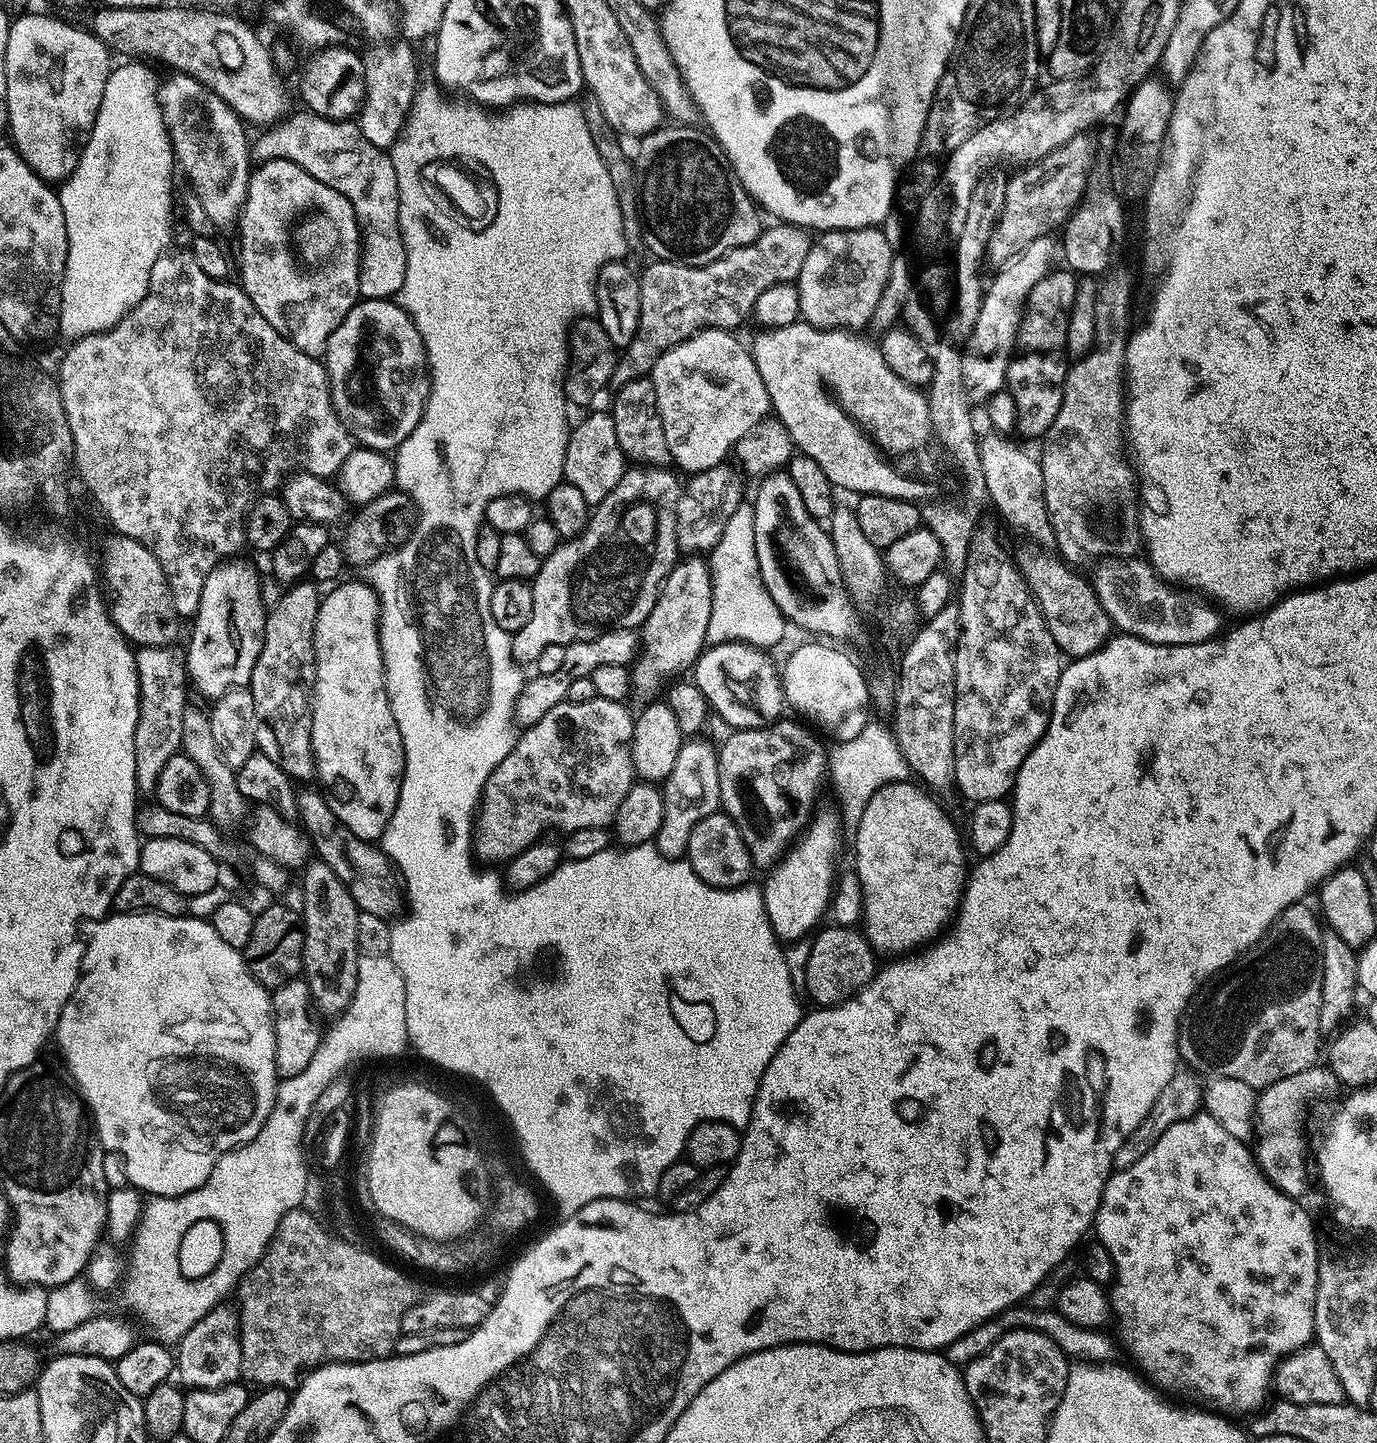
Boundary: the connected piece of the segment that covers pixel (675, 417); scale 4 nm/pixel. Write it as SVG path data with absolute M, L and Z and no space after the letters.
M701 328L688 340L666 350L650 373L658 414L662 418L662 430L666 430L666 446L672 455L671 463L681 473L695 474L719 469L725 463L723 460L733 455L739 440L769 415L766 382L762 382L762 374L758 374L758 366L754 366L751 351L745 345L743 348L732 336L735 335L723 328Z

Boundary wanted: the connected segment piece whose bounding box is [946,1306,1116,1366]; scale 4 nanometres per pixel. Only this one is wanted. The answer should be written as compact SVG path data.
M1017 1306L1007 1308L1001 1312L995 1320L987 1320L984 1324L979 1324L974 1330L967 1332L958 1338L946 1349L948 1361L957 1366L963 1366L971 1362L974 1358L978 1358L982 1354L986 1354L986 1350L990 1350L990 1346L994 1346L994 1342L998 1342L998 1338L1002 1338L1006 1332L1013 1332L1019 1328L1029 1328L1035 1332L1046 1334L1046 1338L1050 1338L1056 1343L1064 1355L1076 1362L1085 1364L1093 1364L1095 1366L1104 1366L1112 1359L1116 1348L1112 1345L1112 1340L1108 1336L1103 1336L1103 1331L1095 1328L1083 1328L1074 1322L1070 1322L1059 1310L1044 1311L1042 1309L1034 1309L1029 1306Z

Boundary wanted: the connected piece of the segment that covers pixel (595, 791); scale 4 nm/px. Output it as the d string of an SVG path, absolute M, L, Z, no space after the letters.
M596 695L590 702L570 702L565 700L563 704L554 706L550 714L543 718L538 718L536 724L527 725L517 735L516 745L510 750L510 754L496 765L494 774L490 776L484 787L484 795L478 809L478 817L474 825L474 848L478 853L479 859L484 860L501 860L507 862L516 857L522 850L530 847L534 841L541 839L551 828L561 828L564 834L574 830L582 830L586 826L598 826L599 828L608 828L613 823L618 814L618 806L622 806L622 798L632 788L634 781L637 779L636 766L632 761L632 735L634 734L634 712L628 709L627 703L619 704L610 702L606 698Z

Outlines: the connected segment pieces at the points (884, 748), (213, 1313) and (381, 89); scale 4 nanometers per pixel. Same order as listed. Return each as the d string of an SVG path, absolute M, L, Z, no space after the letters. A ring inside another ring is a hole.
M870 720L854 739L835 743L829 751L827 773L836 790L840 806L841 823L845 831L854 834L867 802L886 784L905 783L910 776L908 763L897 746L891 727Z
M217 1306L211 1308L189 1332L178 1341L174 1352L174 1364L178 1369L179 1383L185 1389L221 1388L235 1384L241 1379L240 1336L238 1333L238 1316L231 1307Z
M398 48L394 52L384 52L377 60L368 60L364 69L366 78L366 98L358 117L360 133L374 146L391 149L409 123L416 101L416 56L408 48Z

